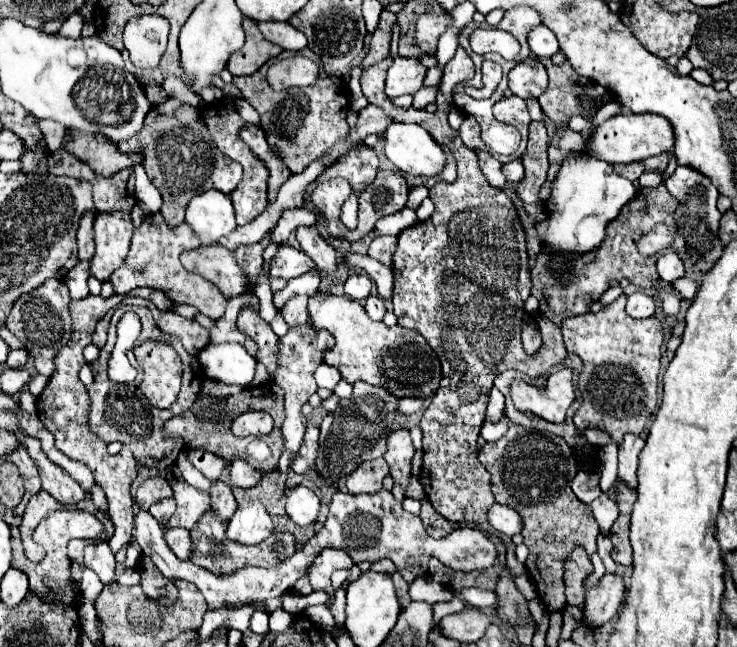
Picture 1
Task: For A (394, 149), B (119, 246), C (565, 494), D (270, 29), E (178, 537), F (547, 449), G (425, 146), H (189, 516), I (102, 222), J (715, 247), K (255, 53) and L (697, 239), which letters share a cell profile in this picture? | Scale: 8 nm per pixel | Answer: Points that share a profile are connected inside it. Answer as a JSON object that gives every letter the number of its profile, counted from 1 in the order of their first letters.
{"A":1,"B":2,"C":3,"D":4,"E":5,"F":3,"G":1,"H":6,"I":2,"J":7,"K":8,"L":7}

